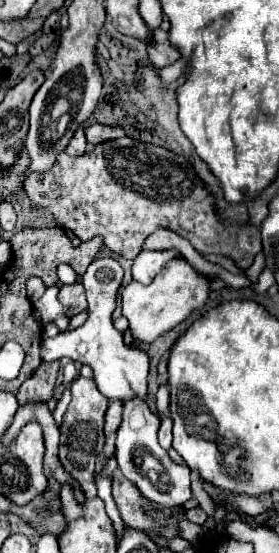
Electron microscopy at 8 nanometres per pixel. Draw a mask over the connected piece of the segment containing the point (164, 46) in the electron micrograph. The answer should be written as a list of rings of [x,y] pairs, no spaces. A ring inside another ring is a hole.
[[[153,30],[151,32],[155,38],[155,46],[149,46],[149,58],[155,64],[155,68],[163,68],[167,64],[173,64],[175,60],[181,58],[179,50],[169,42],[169,32],[167,30]]]

